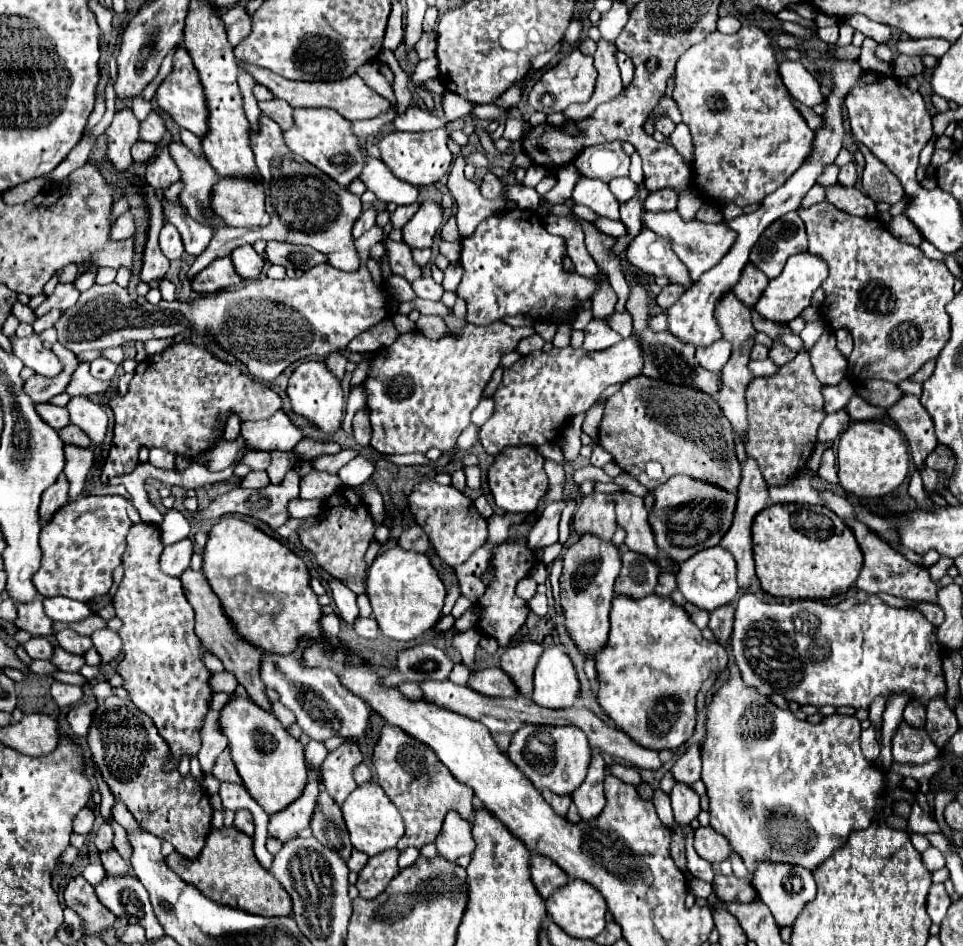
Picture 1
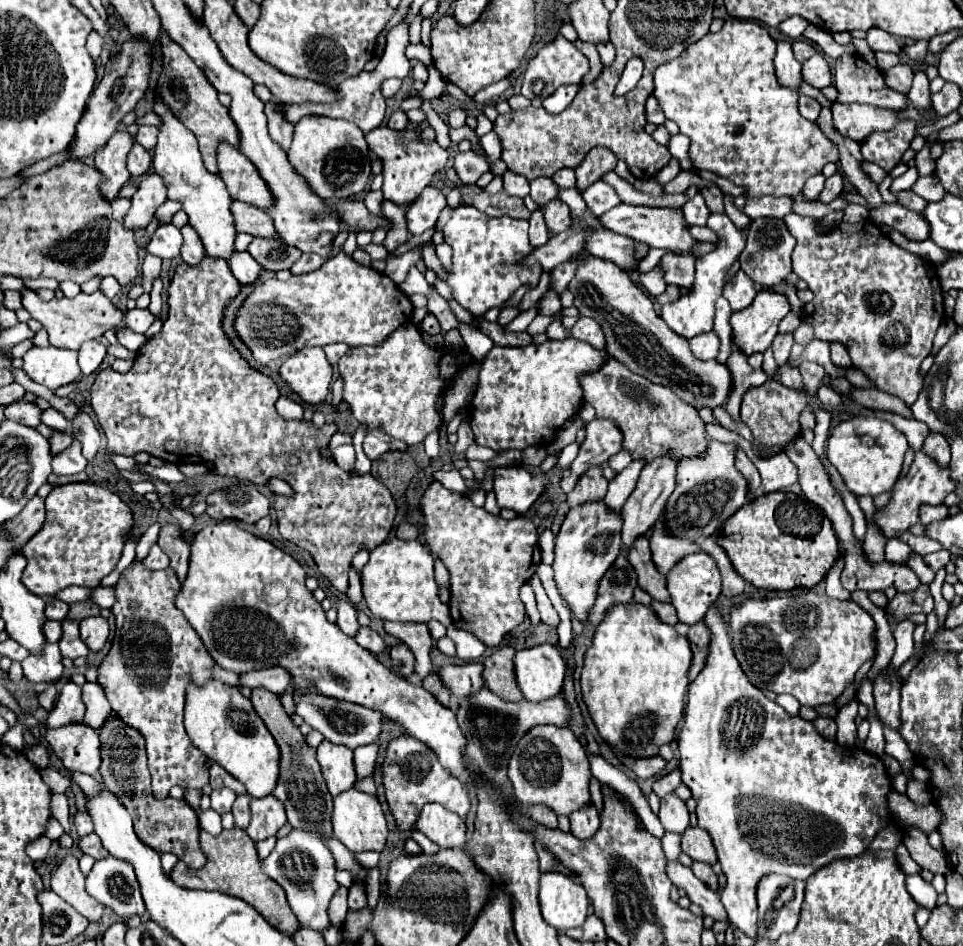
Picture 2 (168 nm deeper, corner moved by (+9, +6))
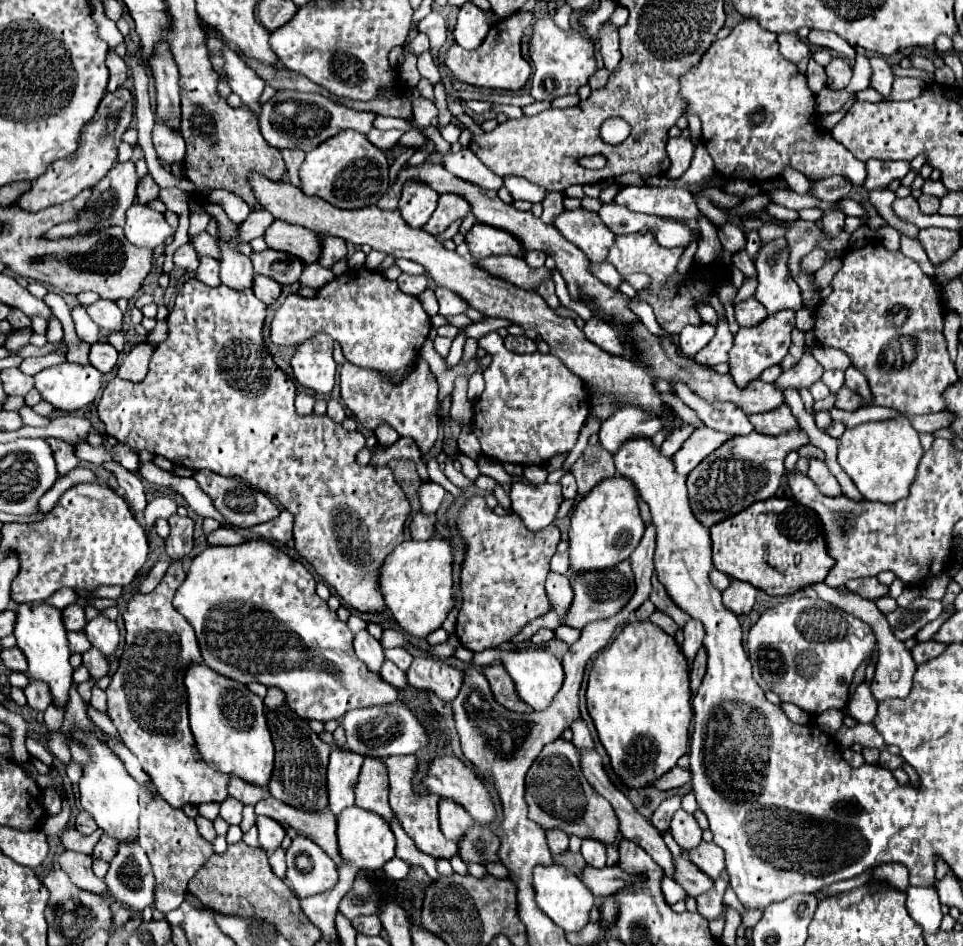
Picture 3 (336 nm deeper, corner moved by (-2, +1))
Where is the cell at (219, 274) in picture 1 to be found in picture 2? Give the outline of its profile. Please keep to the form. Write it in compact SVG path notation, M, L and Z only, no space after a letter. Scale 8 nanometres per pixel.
M204 257L198 265L180 263L170 283L170 311L162 331L138 349L134 365L128 373L102 369L92 385L92 409L106 433L106 455L136 455L146 451L168 463L206 463L214 461L220 475L232 475L264 485L270 477L288 481L294 489L294 499L276 497L274 509L278 515L280 535L294 545L306 549L316 561L320 573L340 591L348 589L348 569L352 557L360 547L374 549L384 543L392 531L396 517L396 503L390 491L372 475L356 475L342 471L334 461L320 457L320 449L328 449L330 437L338 431L336 425L316 429L308 421L286 421L278 417L274 403L280 393L276 383L252 369L246 359L230 345L220 321L228 299L240 291L238 279L232 275L222 257Z

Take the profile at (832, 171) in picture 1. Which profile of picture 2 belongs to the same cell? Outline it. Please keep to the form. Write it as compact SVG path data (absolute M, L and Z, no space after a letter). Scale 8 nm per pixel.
M822 173L810 177L810 179L806 181L802 193L804 193L808 199L818 199L818 195L820 195L820 191L822 191L822 187L824 187L824 179L826 179L826 177L824 177Z

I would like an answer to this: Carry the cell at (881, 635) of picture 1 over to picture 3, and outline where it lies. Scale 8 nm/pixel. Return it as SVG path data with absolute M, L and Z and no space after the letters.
M813 598L787 600L765 610L747 636L755 682L763 690L775 692L781 702L791 702L811 716L829 708L845 708L853 674L873 648L873 630L865 622Z

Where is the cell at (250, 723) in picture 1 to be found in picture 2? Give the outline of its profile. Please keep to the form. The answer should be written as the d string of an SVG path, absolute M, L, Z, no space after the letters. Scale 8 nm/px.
M214 679L204 687L190 685L186 693L184 725L194 745L202 749L208 759L222 765L232 777L242 781L250 797L260 799L276 789L280 775L280 747L264 721L256 715L252 701L244 697L238 687Z

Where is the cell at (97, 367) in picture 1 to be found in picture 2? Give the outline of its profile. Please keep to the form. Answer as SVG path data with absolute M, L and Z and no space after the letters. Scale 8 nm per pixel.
M86 341L78 349L78 365L80 365L82 375L94 373L100 367L104 357L106 357L106 347L100 341Z

